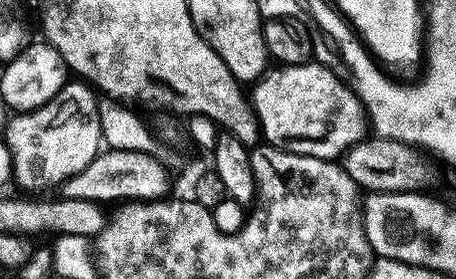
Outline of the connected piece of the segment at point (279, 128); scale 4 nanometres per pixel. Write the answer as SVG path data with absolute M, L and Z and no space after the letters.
M316 60L304 62L301 66L278 65L270 69L252 87L251 101L257 121L261 124L261 138L276 150L286 150L292 154L302 154L312 158L337 160L350 150L356 142L366 137L367 115L361 99L353 92L352 85L341 83L336 69L321 65Z

